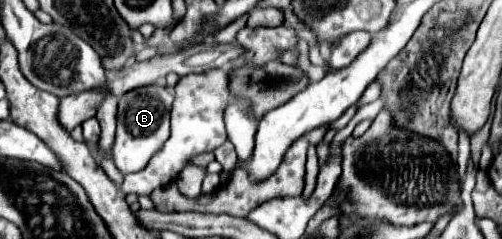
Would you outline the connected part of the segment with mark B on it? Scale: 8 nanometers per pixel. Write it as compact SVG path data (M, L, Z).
M147 85L147 87L131 89L119 99L113 162L123 175L143 169L149 163L149 159L169 139L169 111L171 111L171 105L173 105L173 93L165 85Z

